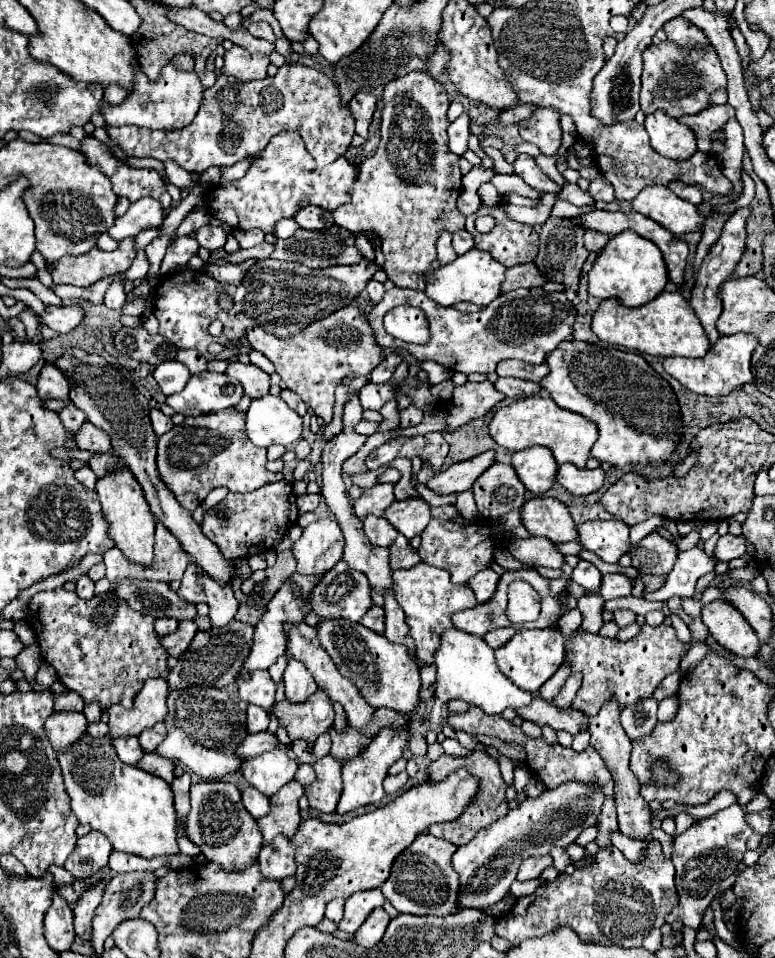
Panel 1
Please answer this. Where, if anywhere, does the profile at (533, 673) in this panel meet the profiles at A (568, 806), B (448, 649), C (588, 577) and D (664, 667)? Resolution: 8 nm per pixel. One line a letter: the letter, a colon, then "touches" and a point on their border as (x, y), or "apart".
A: apart
B: touches (507, 677)
C: apart
D: touches (564, 648)

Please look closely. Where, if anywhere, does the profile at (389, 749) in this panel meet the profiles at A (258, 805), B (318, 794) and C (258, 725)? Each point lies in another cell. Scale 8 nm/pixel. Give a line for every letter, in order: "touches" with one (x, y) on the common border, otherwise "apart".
A: apart
B: touches (342, 786)
C: apart

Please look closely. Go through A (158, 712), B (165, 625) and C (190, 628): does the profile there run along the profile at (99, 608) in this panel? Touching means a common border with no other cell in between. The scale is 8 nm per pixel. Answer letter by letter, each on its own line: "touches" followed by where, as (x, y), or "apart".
A: touches (135, 696)
B: touches (154, 629)
C: touches (163, 646)

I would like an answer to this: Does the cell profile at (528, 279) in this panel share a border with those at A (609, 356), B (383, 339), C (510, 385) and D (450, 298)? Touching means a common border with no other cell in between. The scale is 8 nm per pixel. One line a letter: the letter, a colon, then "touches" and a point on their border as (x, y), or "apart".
A: apart
B: touches (521, 287)
C: apart
D: touches (503, 280)

